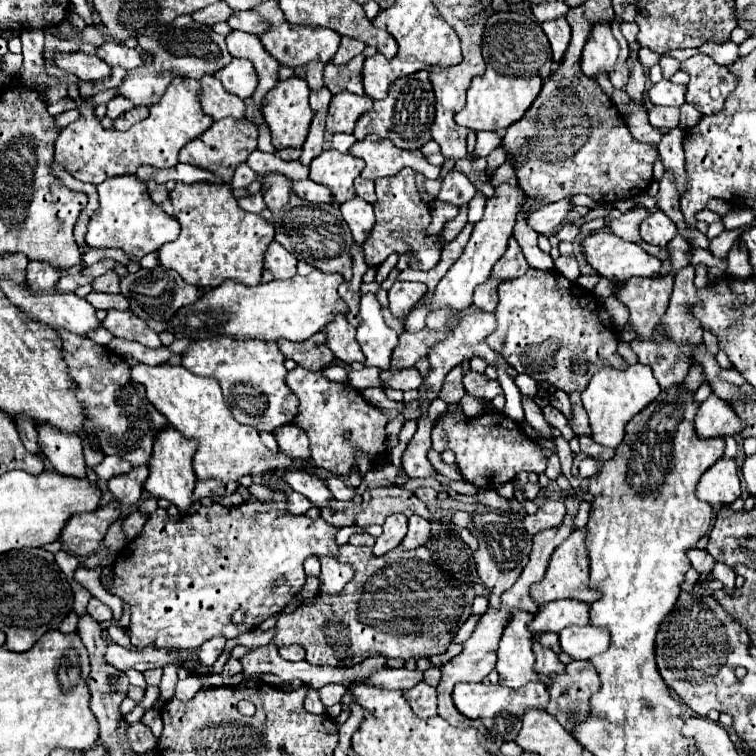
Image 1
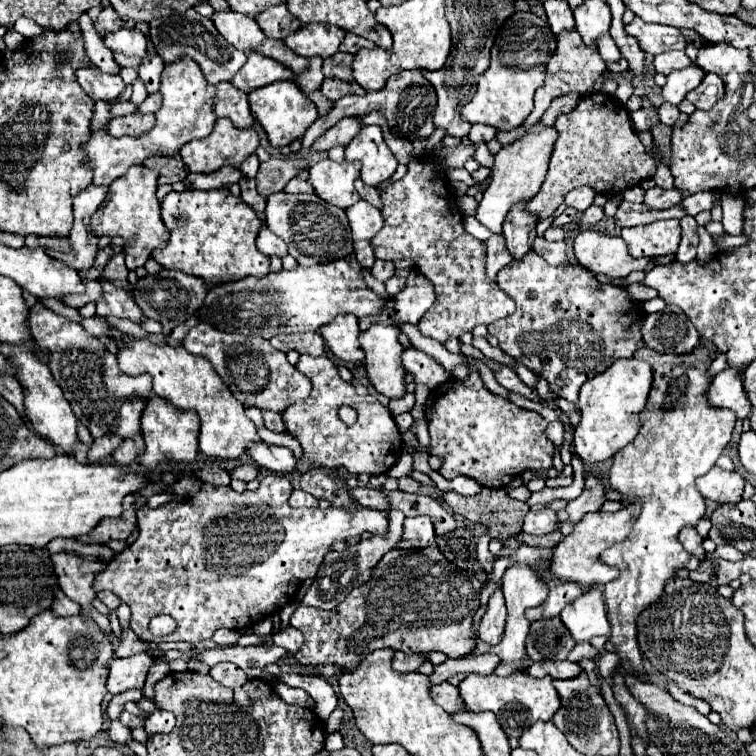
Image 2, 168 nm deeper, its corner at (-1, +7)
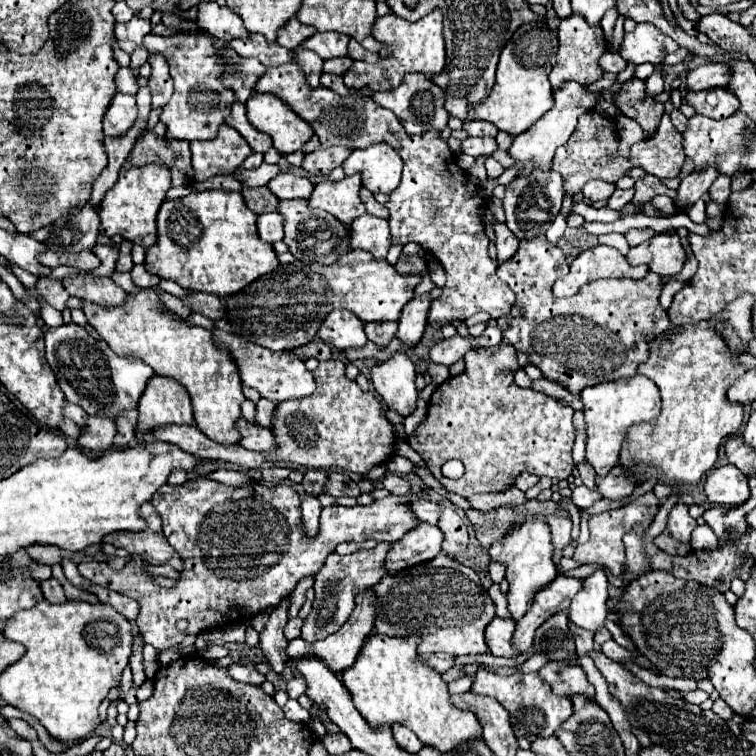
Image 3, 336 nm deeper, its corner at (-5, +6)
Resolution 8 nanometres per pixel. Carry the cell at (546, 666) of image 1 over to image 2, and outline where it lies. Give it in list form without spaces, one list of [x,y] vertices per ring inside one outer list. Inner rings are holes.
[[[545,660],[545,662],[533,662],[527,668],[527,674],[541,678],[541,676],[551,676],[551,678],[573,678],[581,672],[579,664],[569,662],[569,660],[561,660],[561,662],[553,662],[553,660]]]

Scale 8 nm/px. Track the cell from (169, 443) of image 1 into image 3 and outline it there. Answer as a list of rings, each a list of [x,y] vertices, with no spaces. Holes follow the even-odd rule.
[[[153,375],[137,405],[137,437],[143,439],[151,429],[167,423],[191,425],[193,407],[189,393],[171,377]]]

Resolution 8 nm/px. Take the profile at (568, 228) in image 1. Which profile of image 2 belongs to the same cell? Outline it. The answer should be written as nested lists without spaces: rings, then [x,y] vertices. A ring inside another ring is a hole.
[[[589,206],[589,210],[585,210],[583,212],[583,216],[581,216],[581,226],[595,226],[599,220],[603,220],[603,208],[601,206]]]

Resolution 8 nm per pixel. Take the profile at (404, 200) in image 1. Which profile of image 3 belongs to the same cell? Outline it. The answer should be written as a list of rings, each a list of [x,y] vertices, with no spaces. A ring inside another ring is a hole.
[[[287,63],[287,65],[267,69],[267,73],[257,81],[255,91],[277,95],[291,111],[295,111],[303,121],[307,121],[311,125],[313,133],[319,137],[321,149],[327,149],[327,147],[333,147],[333,145],[341,145],[341,147],[349,147],[349,149],[365,149],[365,147],[375,145],[375,143],[387,143],[401,155],[401,159],[405,163],[403,179],[401,179],[399,187],[389,197],[425,197],[425,201],[387,201],[385,207],[391,213],[389,215],[389,227],[391,227],[393,243],[405,245],[409,241],[415,241],[425,251],[429,251],[433,257],[437,257],[439,263],[445,269],[447,285],[441,291],[441,305],[431,305],[431,311],[429,311],[429,325],[431,327],[443,327],[443,325],[449,325],[449,323],[455,323],[455,321],[465,321],[467,317],[471,317],[479,311],[489,313],[493,319],[499,319],[505,313],[509,313],[509,309],[513,307],[515,295],[505,285],[505,281],[501,281],[495,273],[497,265],[489,257],[489,239],[485,237],[483,221],[479,219],[479,211],[483,207],[487,207],[489,199],[481,193],[479,185],[475,185],[469,179],[469,175],[457,165],[457,161],[455,161],[457,157],[451,153],[447,141],[441,139],[439,129],[429,129],[421,135],[407,135],[405,129],[401,127],[401,123],[397,123],[395,113],[377,105],[371,99],[371,95],[363,95],[363,93],[357,91],[357,93],[343,97],[343,95],[337,95],[337,93],[333,93],[331,89],[325,89],[325,87],[311,89],[305,81],[305,75],[301,73],[301,69],[295,63]]]

